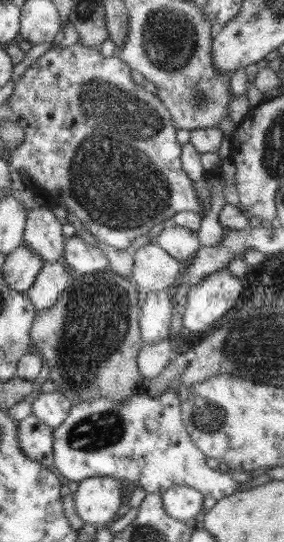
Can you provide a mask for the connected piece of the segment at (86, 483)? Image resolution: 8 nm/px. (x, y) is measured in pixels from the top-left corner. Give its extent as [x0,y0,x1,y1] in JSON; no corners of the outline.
[74,477,121,526]

